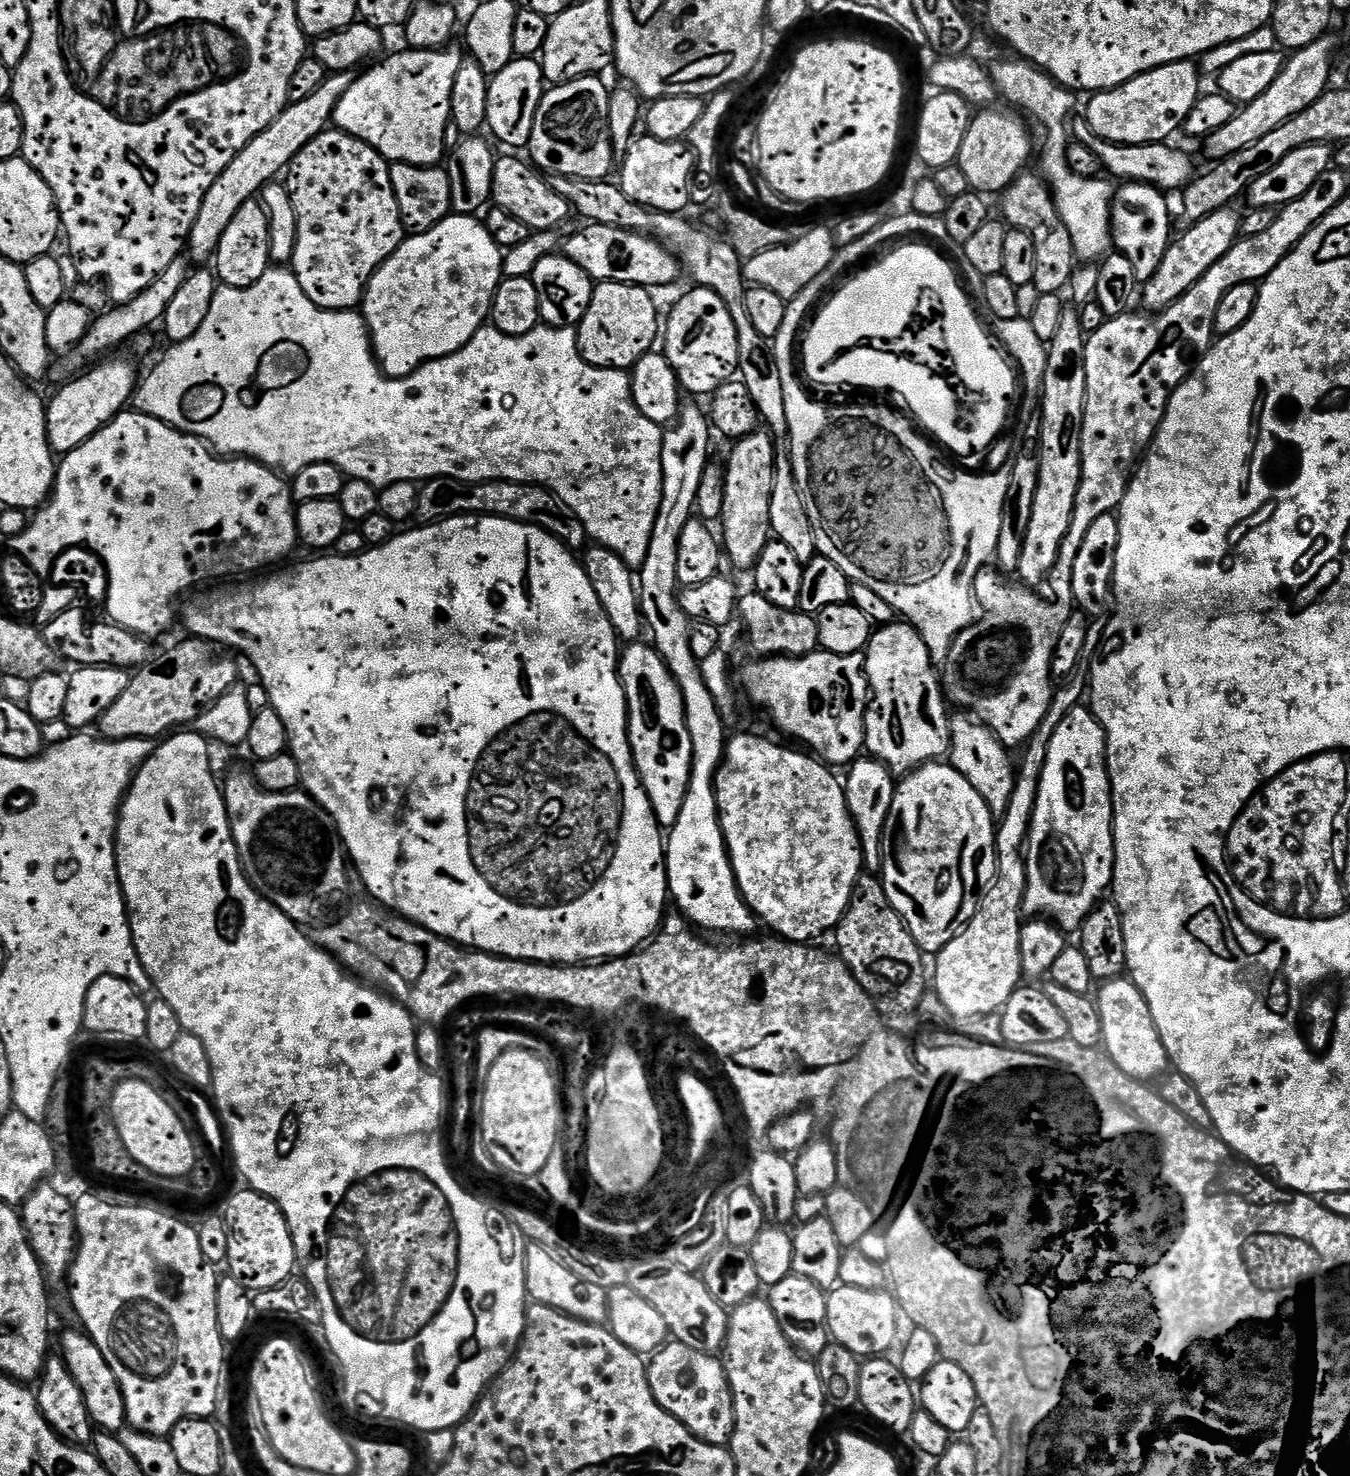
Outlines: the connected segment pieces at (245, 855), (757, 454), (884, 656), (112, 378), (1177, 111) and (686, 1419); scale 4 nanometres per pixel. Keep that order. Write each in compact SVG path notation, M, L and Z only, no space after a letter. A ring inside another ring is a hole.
M251 771L232 772L228 777L223 777L222 791L232 837L240 855L240 865L249 882L261 896L278 906L278 910L282 910L282 914L286 914L296 924L309 926L315 920L322 919L347 894L348 868L350 872L350 860L344 842L340 839L340 831L336 829L330 814L326 814L324 807L303 790L266 791L256 783Z
M757 430L752 433L750 436L743 436L742 439L735 441L731 445L732 453L728 456L728 468L723 469L724 473L724 505L722 506L722 525L724 524L724 536L722 532L722 548L726 553L727 559L728 556L732 559L732 564L736 568L748 568L748 570L755 569L756 563L758 562L758 558L762 554L762 550L767 546L770 537L773 535L771 522L770 522L770 498L771 491L774 487L774 470L775 470L775 456L776 456L776 447L777 441L772 438L771 435L767 431Z
M893 622L877 627L875 631L873 631L872 641L870 641L867 646L864 658L864 673L868 675L868 682L870 685L868 713L864 716L864 746L875 759L881 760L883 764L888 765L893 773L907 774L913 772L915 768L919 768L922 764L930 764L939 761L941 758L947 757L948 747L952 745L952 735L950 734L950 726L948 725L950 711L948 712L949 705L946 703L946 693L942 687L942 680L938 675L937 669L935 672L932 667L934 667L934 661L930 650L926 646L924 639L918 634L918 630L913 628L911 624L907 622Z
M108 360L97 363L89 372L69 382L56 392L56 397L46 404L48 413L48 441L53 453L63 454L82 446L98 430L129 407L135 397L138 375L128 360Z
M1179 60L1166 66L1158 66L1117 88L1095 93L1089 99L1092 101L1086 110L1086 117L1094 134L1114 144L1162 144L1171 141L1171 136L1183 129L1190 110L1194 110L1196 101L1202 95L1200 72L1194 65L1192 60Z
M668 1342L651 1353L647 1365L650 1390L662 1410L678 1418L678 1422L682 1422L682 1426L689 1428L699 1440L721 1446L731 1441L734 1434L734 1398L719 1355Z

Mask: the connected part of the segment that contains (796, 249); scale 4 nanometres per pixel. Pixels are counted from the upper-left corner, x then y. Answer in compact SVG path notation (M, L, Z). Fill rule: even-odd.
M809 227L804 236L798 238L793 244L771 248L766 250L766 254L758 254L754 258L743 261L744 279L749 285L774 290L774 294L778 294L783 300L792 300L798 294L802 294L802 290L810 286L810 282L814 282L814 278L818 278L818 274L822 274L826 266L830 266L830 262L836 257L837 247L836 237L831 227Z

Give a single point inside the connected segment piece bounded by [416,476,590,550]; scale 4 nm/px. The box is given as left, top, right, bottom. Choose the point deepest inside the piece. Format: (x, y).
(443, 497)

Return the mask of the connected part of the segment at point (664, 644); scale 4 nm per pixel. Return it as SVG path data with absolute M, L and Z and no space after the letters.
M688 403L681 407L676 421L667 425L664 434L660 455L662 502L658 506L658 518L654 520L654 534L650 536L646 562L638 570L640 615L644 618L647 631L652 631L650 640L657 654L664 659L678 682L692 747L692 773L686 802L682 802L682 814L678 814L678 822L674 822L666 836L668 891L674 904L680 907L677 908L679 915L693 925L696 923L697 929L733 932L736 938L744 938L755 933L752 931L758 928L758 921L736 885L736 875L728 857L716 805L716 772L724 761L724 748L728 745L730 732L718 702L714 702L714 694L710 694L706 687L706 678L702 678L700 661L694 658L694 650L690 650L693 621L689 620L686 610L682 610L678 591L678 538L682 538L686 522L694 518L698 486L702 486L704 471L710 463L708 451L712 448L714 437L709 413L696 405L699 403Z

